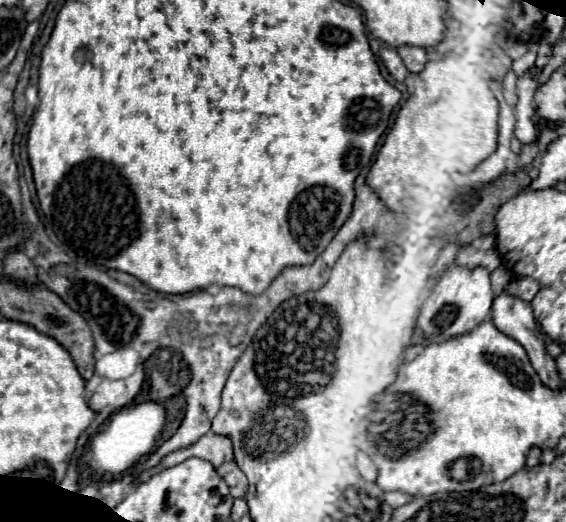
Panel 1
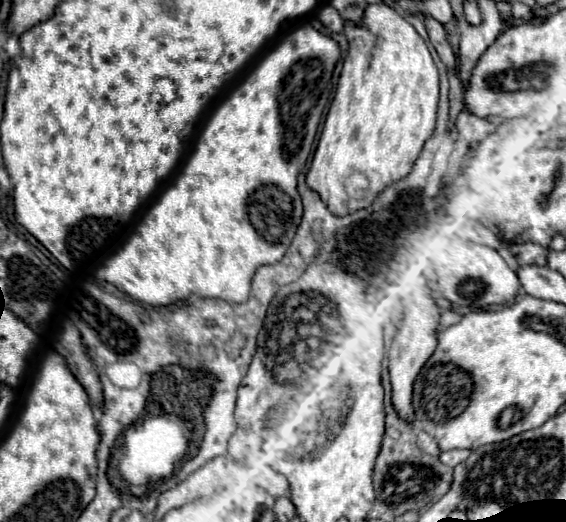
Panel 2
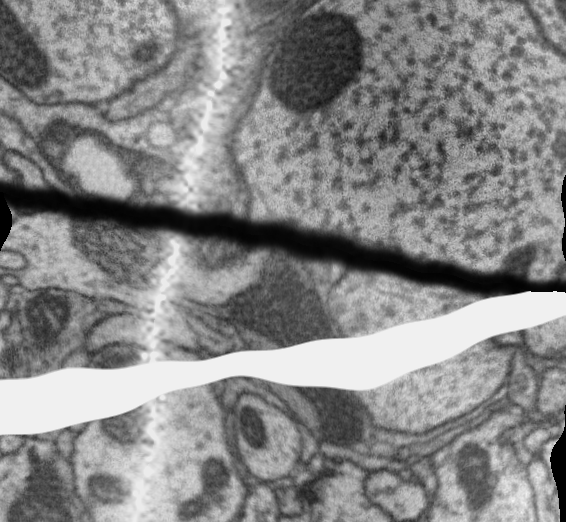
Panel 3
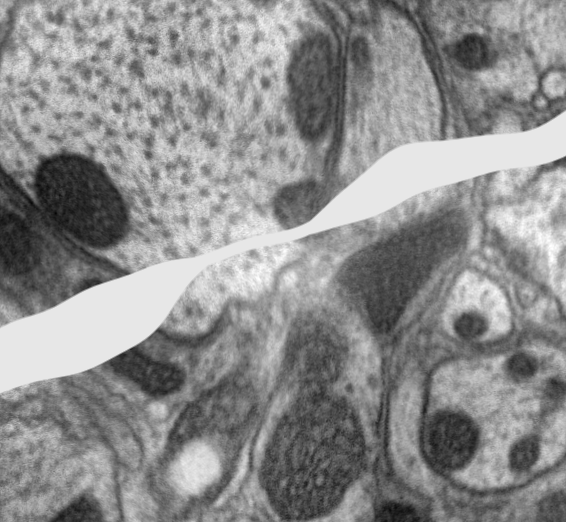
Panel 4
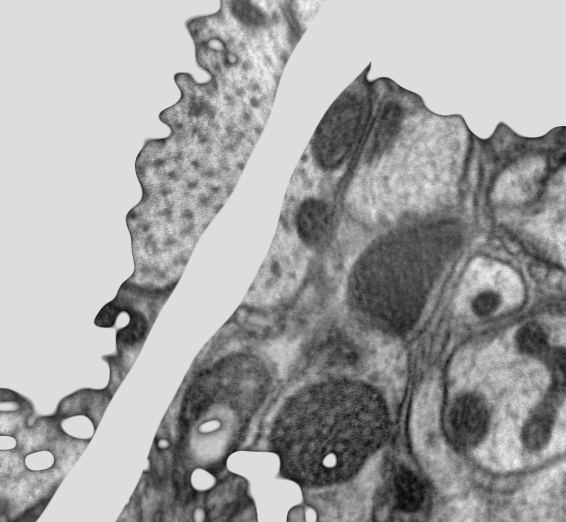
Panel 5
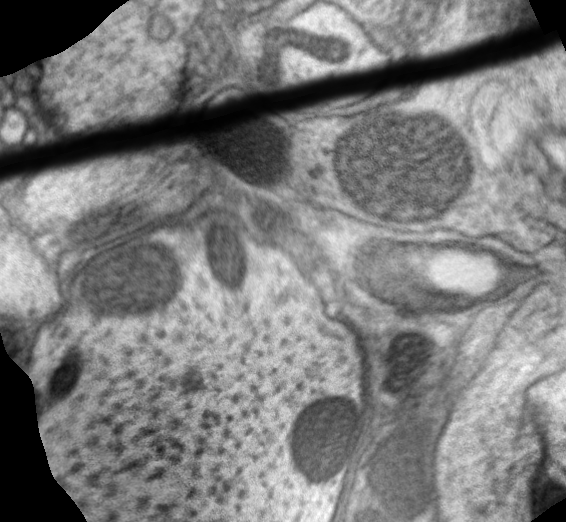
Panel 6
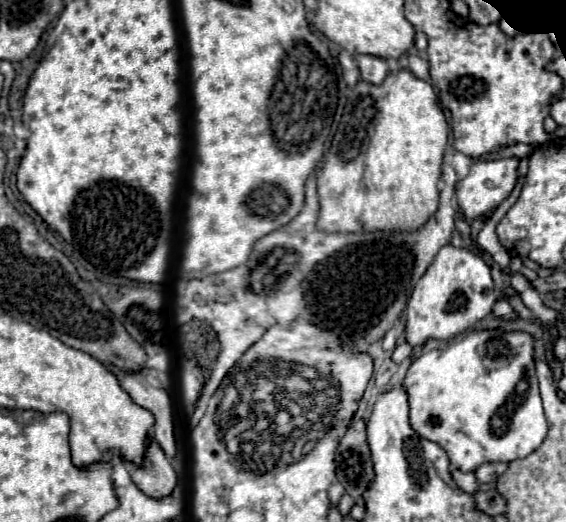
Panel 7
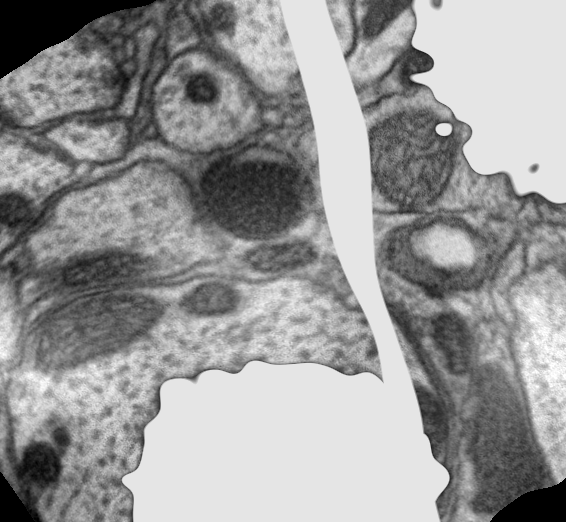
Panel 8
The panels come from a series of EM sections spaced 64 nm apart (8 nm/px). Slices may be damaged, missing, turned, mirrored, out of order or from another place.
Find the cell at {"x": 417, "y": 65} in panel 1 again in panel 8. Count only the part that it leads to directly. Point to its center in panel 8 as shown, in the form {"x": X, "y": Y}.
{"x": 31, "y": 287}

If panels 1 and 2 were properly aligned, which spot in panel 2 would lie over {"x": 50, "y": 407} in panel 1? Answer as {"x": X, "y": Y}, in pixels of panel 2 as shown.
{"x": 61, "y": 417}

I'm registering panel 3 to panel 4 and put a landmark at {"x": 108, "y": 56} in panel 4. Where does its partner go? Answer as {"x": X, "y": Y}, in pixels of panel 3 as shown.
{"x": 477, "y": 99}

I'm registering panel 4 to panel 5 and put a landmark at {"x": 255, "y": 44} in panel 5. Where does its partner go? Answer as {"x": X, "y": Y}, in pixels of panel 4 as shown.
{"x": 267, "y": 14}

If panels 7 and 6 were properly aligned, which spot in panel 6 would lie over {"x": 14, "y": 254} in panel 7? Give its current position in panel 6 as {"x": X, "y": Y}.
{"x": 374, "y": 510}

